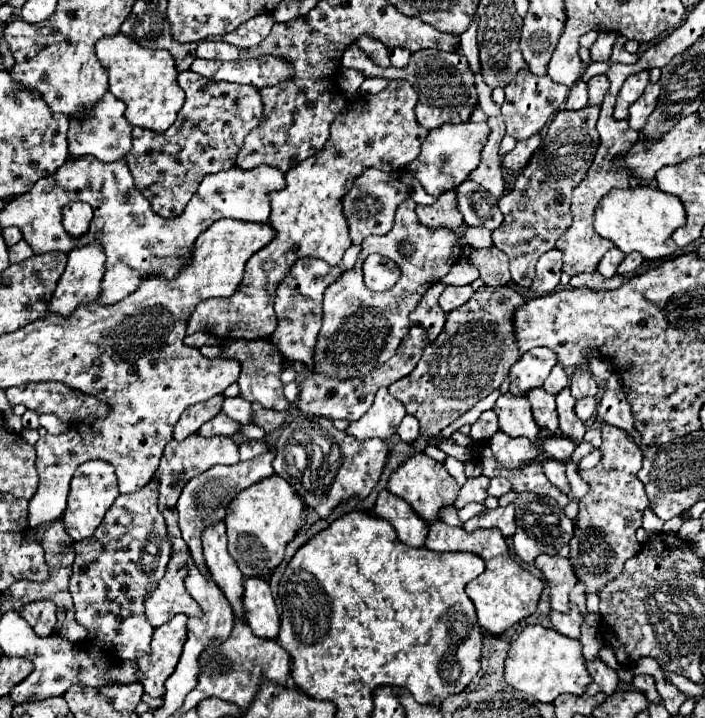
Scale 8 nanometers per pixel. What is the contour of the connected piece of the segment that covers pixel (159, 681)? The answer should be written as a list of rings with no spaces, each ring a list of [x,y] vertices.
[[[179,613],[171,621],[157,627],[151,639],[151,653],[139,653],[135,657],[137,679],[151,697],[163,697],[163,683],[175,671],[185,643],[185,619],[187,615]]]

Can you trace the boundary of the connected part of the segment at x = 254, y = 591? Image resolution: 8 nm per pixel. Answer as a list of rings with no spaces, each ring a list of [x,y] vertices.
[[[247,577],[243,581],[243,621],[253,629],[255,635],[275,639],[279,633],[279,613],[267,581]]]

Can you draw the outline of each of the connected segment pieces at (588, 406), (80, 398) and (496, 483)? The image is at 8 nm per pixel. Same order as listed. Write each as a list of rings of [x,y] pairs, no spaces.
[[[583,397],[583,399],[579,399],[577,405],[575,405],[575,413],[577,413],[583,421],[591,419],[593,413],[595,413],[595,409],[597,409],[597,399],[595,399],[595,397]]]
[[[39,381],[39,383],[25,383],[19,387],[9,387],[7,391],[7,399],[11,405],[23,403],[27,409],[35,409],[37,413],[53,413],[55,417],[59,417],[65,423],[71,421],[81,421],[85,417],[107,417],[109,415],[109,405],[103,403],[101,399],[97,399],[95,395],[87,395],[83,391],[75,391],[71,387],[67,387],[65,383],[59,381]]]
[[[503,477],[491,479],[491,483],[489,483],[489,495],[493,495],[493,497],[501,497],[501,495],[505,495],[511,489],[513,489],[511,483],[507,479],[503,479]]]

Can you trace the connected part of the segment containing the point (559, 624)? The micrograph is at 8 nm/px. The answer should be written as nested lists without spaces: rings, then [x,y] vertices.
[[[571,605],[571,609],[567,613],[559,613],[559,611],[551,611],[549,615],[551,623],[553,623],[553,629],[567,635],[567,637],[573,637],[573,639],[579,639],[579,627],[581,627],[581,613],[577,609],[577,605]]]

